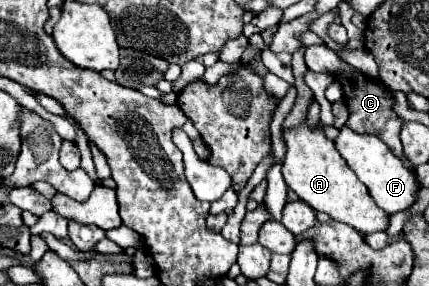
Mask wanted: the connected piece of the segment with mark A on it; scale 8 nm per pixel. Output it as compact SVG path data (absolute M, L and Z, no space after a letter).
M308 121L282 131L282 139L286 145L286 155L282 161L282 175L288 187L310 207L316 211L328 213L334 221L346 223L356 231L370 235L376 231L384 231L388 227L388 213L376 207L374 199L368 195L366 185L358 181L356 173L346 165L344 157L338 153L332 139L326 137L322 123L310 127Z

